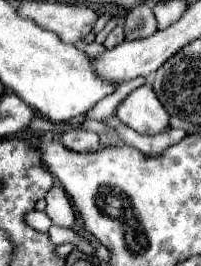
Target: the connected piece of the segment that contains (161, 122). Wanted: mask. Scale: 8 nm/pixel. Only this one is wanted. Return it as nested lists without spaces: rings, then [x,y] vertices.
[[[149,84],[133,90],[117,108],[117,118],[139,134],[159,134],[169,130],[169,114],[155,98]]]

